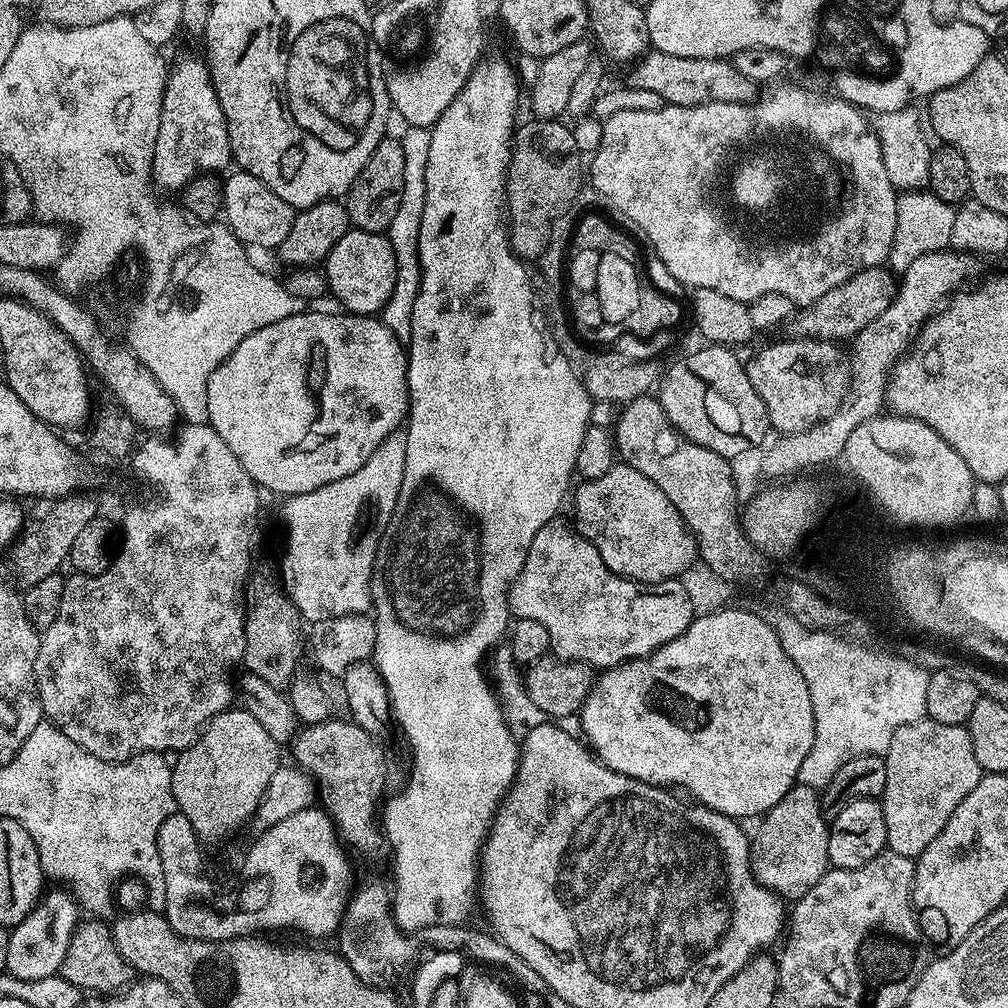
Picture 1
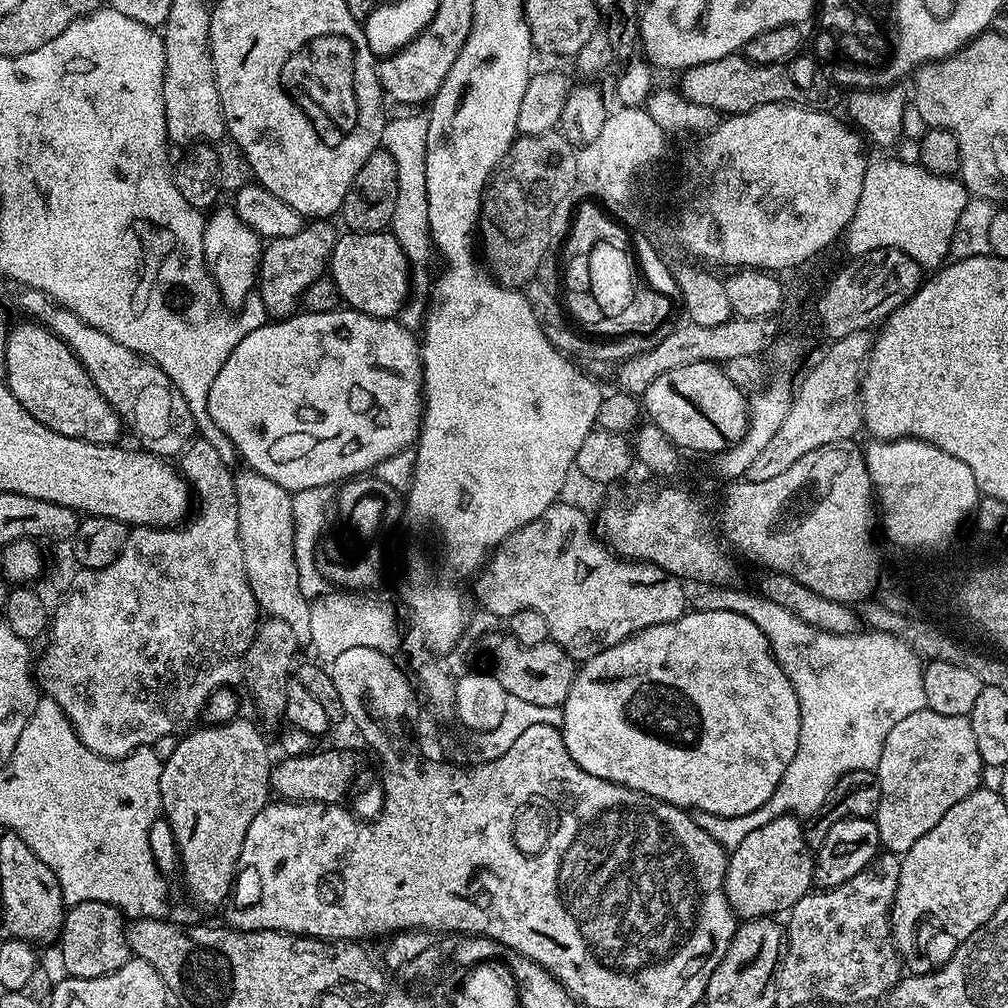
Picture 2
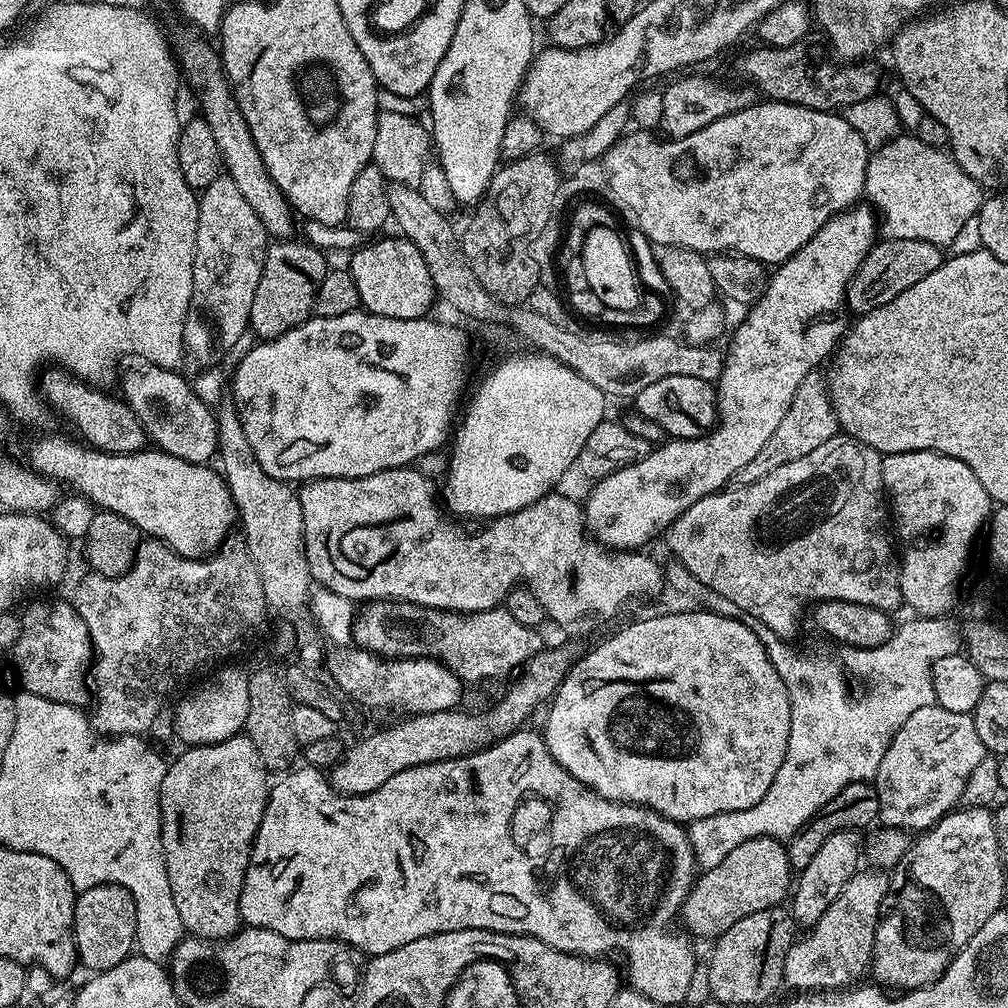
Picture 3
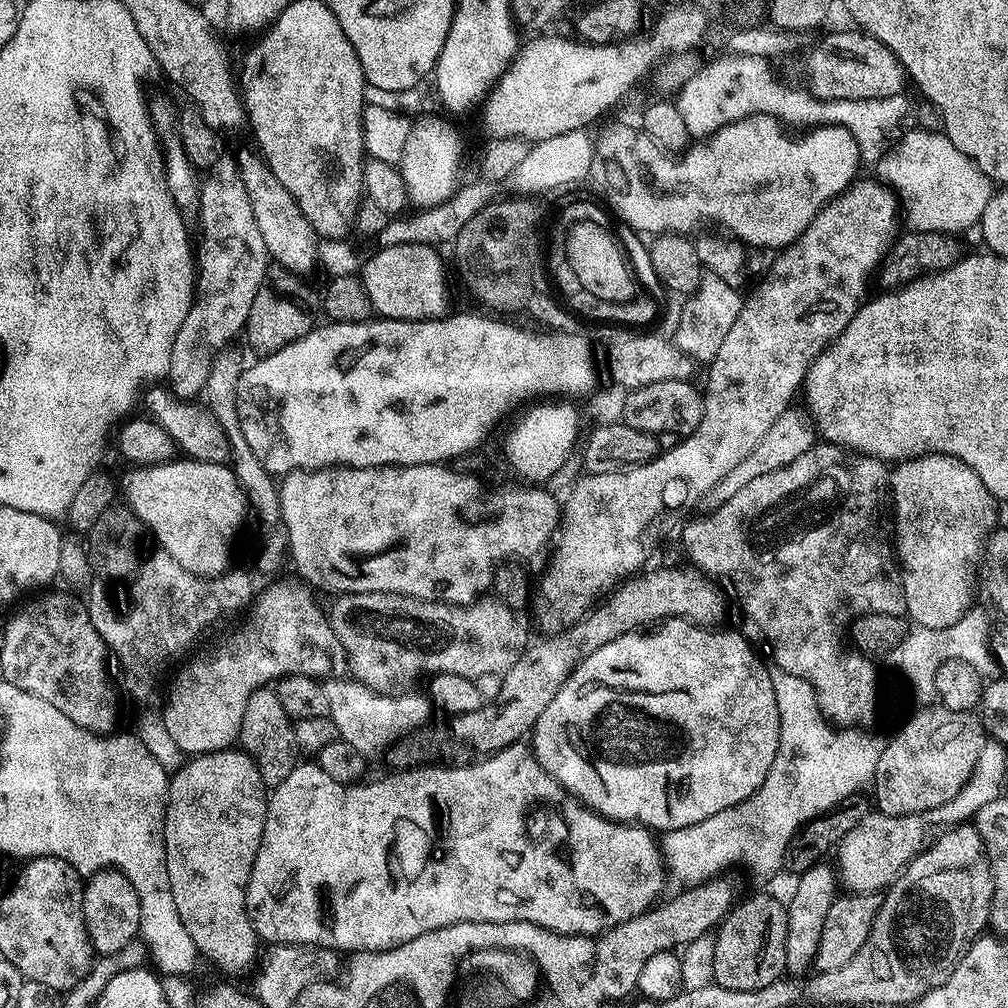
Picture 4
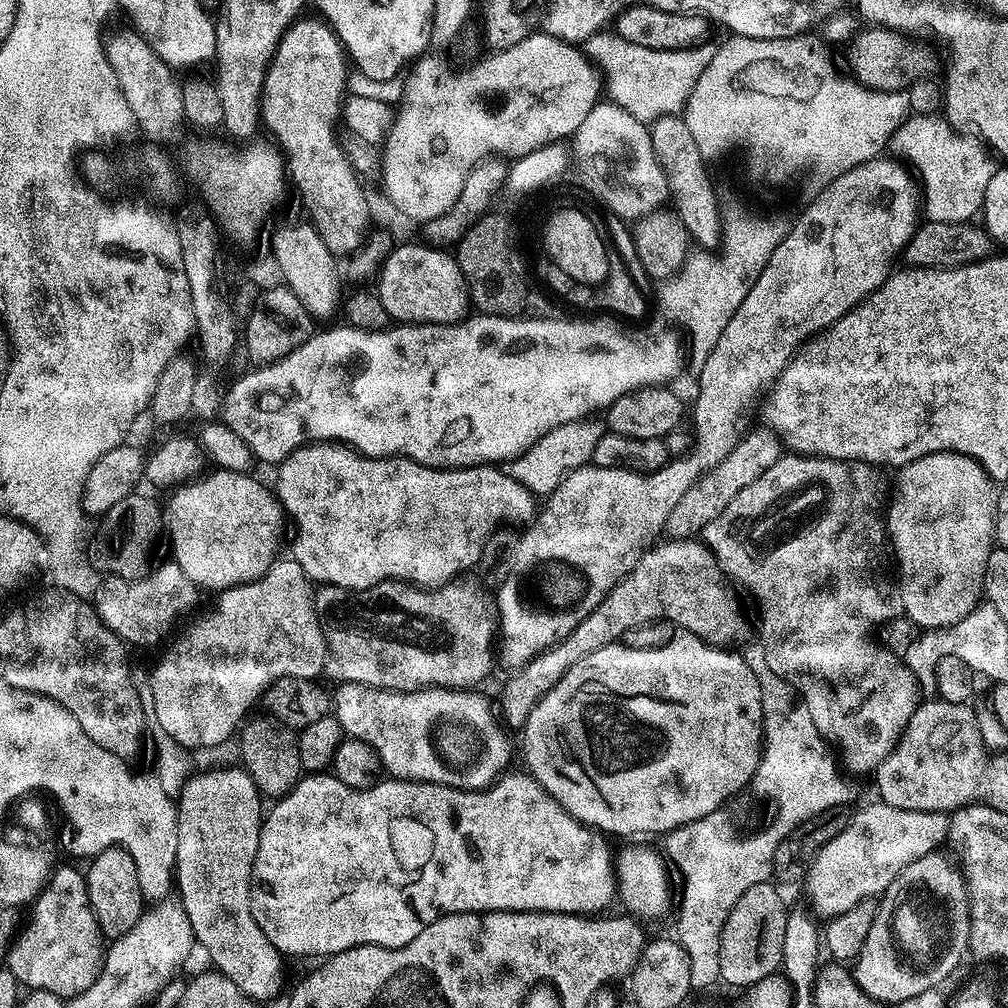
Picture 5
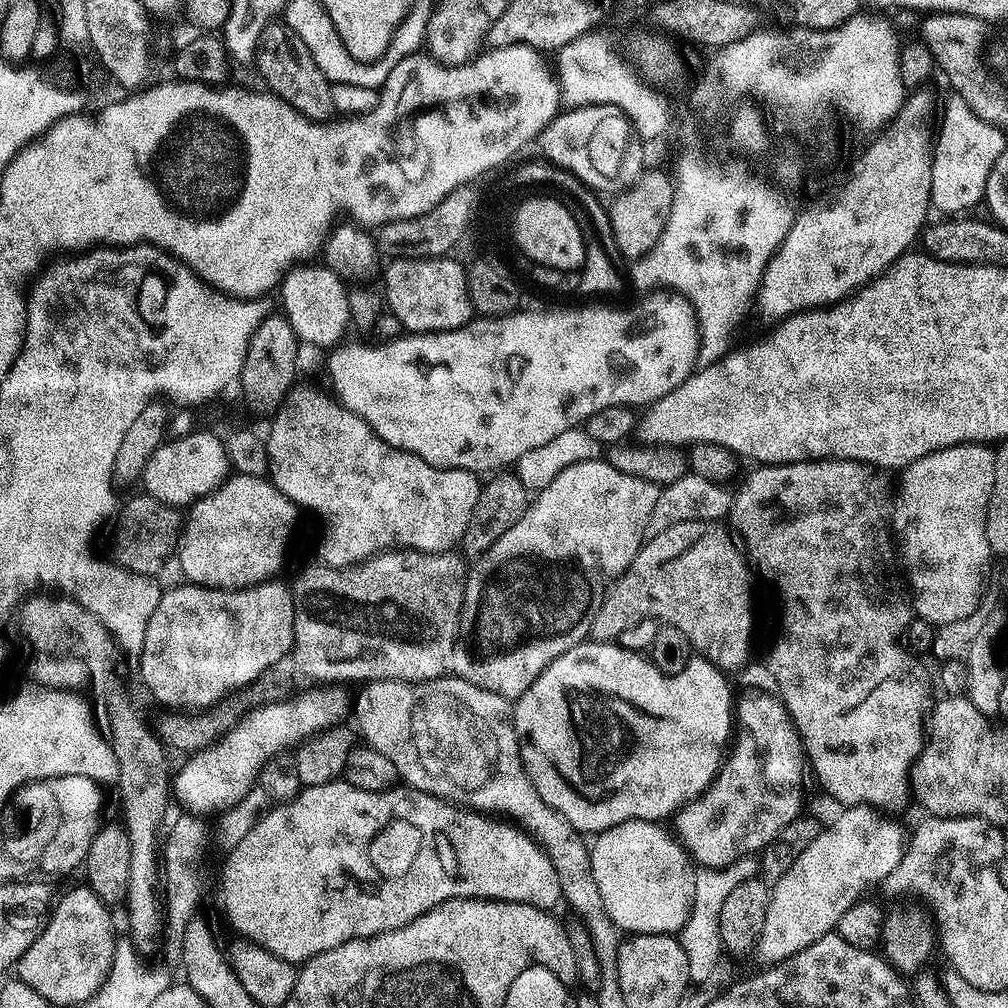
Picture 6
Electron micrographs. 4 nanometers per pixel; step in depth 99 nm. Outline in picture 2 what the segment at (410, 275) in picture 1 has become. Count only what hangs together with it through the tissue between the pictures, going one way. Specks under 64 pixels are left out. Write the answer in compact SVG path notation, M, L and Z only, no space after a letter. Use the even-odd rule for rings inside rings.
M415 114L410 118L398 118L393 115L385 123L381 145L398 162L398 198L394 202L390 231L402 246L408 259L409 269L413 264L426 264L430 268L433 263L428 260L428 245L432 235L428 229L428 199L426 198L426 134L428 133L428 117Z

